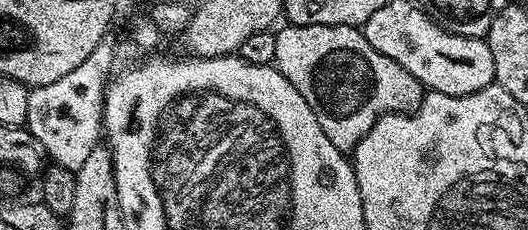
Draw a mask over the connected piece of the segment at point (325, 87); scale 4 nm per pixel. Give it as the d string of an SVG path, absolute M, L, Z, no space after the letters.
M285 23L275 34L272 64L307 99L327 139L342 151L351 151L384 113L412 113L421 105L423 87L415 75L399 67L395 59L379 55L360 28Z

